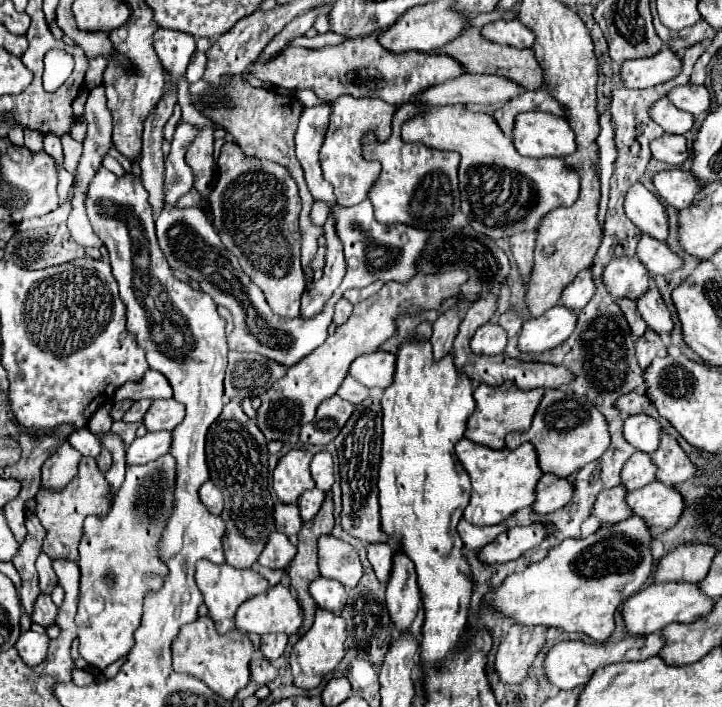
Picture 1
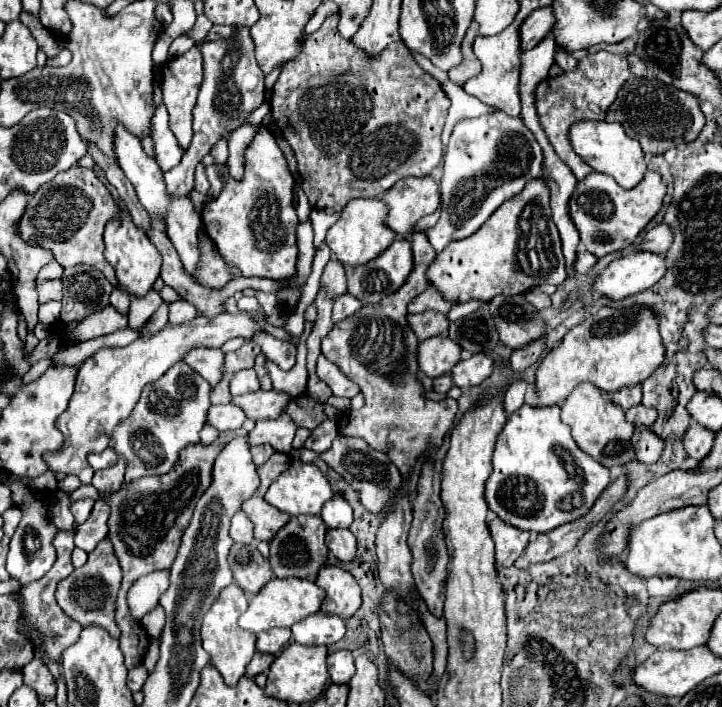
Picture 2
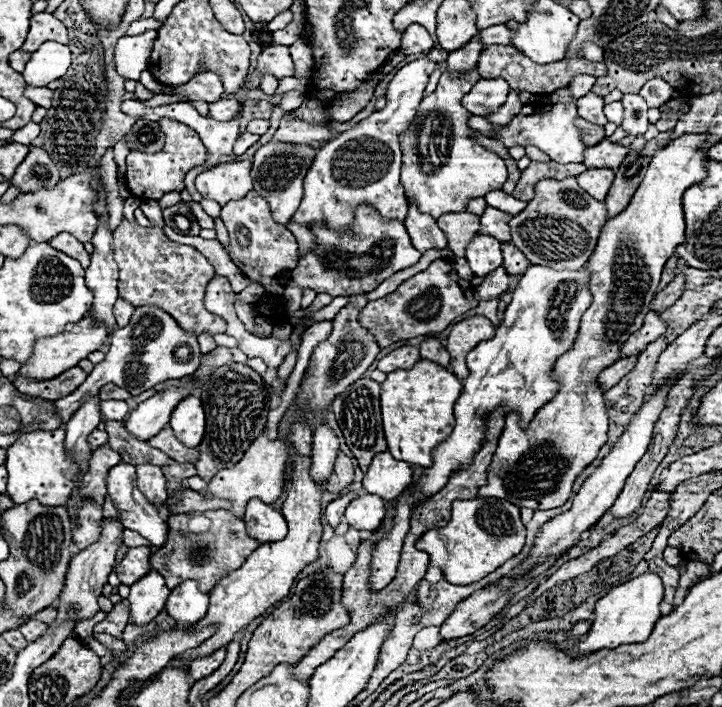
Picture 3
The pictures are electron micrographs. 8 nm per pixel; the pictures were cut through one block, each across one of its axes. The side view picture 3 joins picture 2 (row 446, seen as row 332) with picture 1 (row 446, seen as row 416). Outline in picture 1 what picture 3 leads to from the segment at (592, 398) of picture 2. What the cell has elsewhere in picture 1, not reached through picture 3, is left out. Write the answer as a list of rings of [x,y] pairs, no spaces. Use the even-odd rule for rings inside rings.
[[[546,390],[542,402],[534,414],[528,432],[512,432],[506,436],[506,448],[514,450],[524,442],[532,442],[538,454],[538,464],[544,474],[554,474],[558,478],[568,478],[582,466],[598,460],[610,446],[610,434],[606,418],[600,410],[582,396],[562,390]]]

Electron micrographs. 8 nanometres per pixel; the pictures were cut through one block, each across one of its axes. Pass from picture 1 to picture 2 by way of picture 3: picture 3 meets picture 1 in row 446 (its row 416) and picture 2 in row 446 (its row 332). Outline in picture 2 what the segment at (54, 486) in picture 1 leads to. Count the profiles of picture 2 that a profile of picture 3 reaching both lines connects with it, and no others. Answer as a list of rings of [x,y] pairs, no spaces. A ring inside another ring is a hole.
[[[184,362],[174,364],[160,380],[146,386],[130,418],[126,418],[112,436],[114,450],[126,458],[126,482],[170,472],[180,452],[200,442],[200,430],[204,428],[208,408],[210,384]]]

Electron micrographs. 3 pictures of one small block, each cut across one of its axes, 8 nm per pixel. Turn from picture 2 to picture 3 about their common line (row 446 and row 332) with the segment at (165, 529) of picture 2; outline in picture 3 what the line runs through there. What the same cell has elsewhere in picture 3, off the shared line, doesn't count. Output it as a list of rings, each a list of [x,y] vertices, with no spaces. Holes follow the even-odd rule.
[[[126,220],[114,230],[114,260],[118,264],[118,296],[126,302],[130,302],[134,308],[138,306],[156,306],[164,312],[168,312],[186,332],[200,336],[200,334],[222,334],[226,330],[226,322],[222,318],[210,314],[204,308],[204,288],[215,275],[215,271],[208,260],[194,248],[172,242],[164,236],[164,230],[156,226],[138,226],[138,224],[128,224]]]

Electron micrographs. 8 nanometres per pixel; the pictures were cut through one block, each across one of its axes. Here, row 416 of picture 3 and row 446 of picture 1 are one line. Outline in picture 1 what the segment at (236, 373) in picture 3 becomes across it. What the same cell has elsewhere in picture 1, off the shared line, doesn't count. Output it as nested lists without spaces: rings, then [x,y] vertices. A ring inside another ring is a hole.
[[[230,400],[206,436],[206,460],[210,480],[224,494],[222,520],[226,522],[226,562],[234,568],[252,568],[274,530],[274,504],[268,492],[268,450],[266,438],[256,422],[248,418],[240,402]]]

